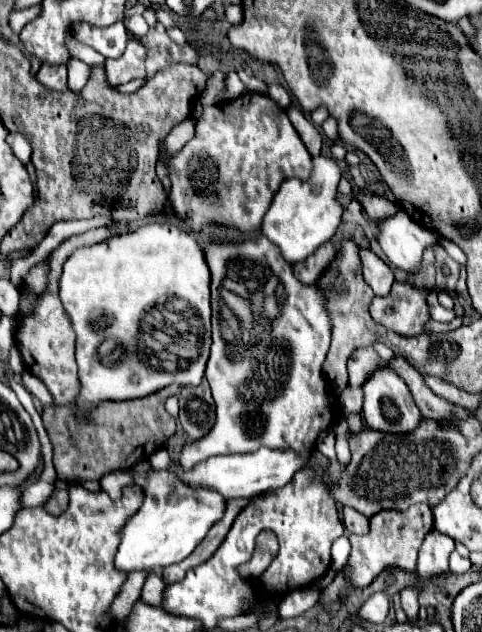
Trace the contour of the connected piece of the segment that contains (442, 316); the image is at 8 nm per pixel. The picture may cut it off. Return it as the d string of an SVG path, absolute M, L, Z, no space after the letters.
M431 290L431 294L429 294L429 306L431 306L431 318L437 320L437 322L451 322L451 320L455 320L455 316L457 316L455 310L447 310L447 308L439 306L435 290Z

